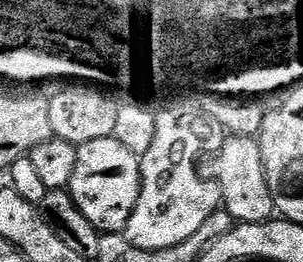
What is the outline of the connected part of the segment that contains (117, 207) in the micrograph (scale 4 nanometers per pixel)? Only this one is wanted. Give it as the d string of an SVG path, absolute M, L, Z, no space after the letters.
M114 136L79 145L68 191L79 211L83 211L102 234L121 233L127 227L141 194L141 162Z

